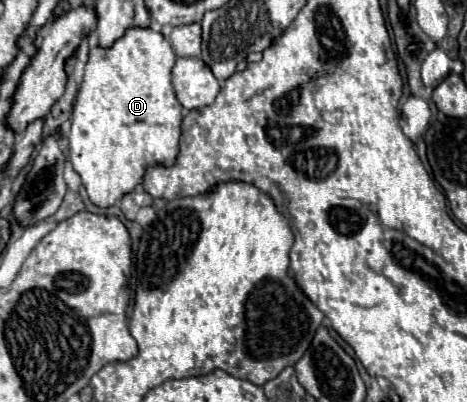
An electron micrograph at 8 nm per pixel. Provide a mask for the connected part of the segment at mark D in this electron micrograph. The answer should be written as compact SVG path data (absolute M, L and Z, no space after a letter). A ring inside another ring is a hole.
M129 29L121 39L115 41L115 45L111 49L101 49L101 47L95 47L91 49L89 53L89 61L87 61L87 67L85 67L85 77L83 77L83 83L79 85L79 91L77 91L77 97L75 97L75 105L73 105L73 113L71 113L71 129L69 129L69 157L71 157L71 163L73 163L73 169L81 175L81 181L87 189L87 195L91 199L91 203L95 203L97 207L101 209L107 209L111 205L115 205L117 201L121 201L123 195L131 193L133 189L137 189L141 183L143 183L143 175L147 171L149 165L161 165L161 167L171 167L177 163L177 155L179 155L179 137L181 137L181 121L183 121L183 107L181 103L177 101L175 97L175 91L173 91L173 85L171 85L171 69L175 65L175 53L169 45L169 41L153 31L153 29Z

